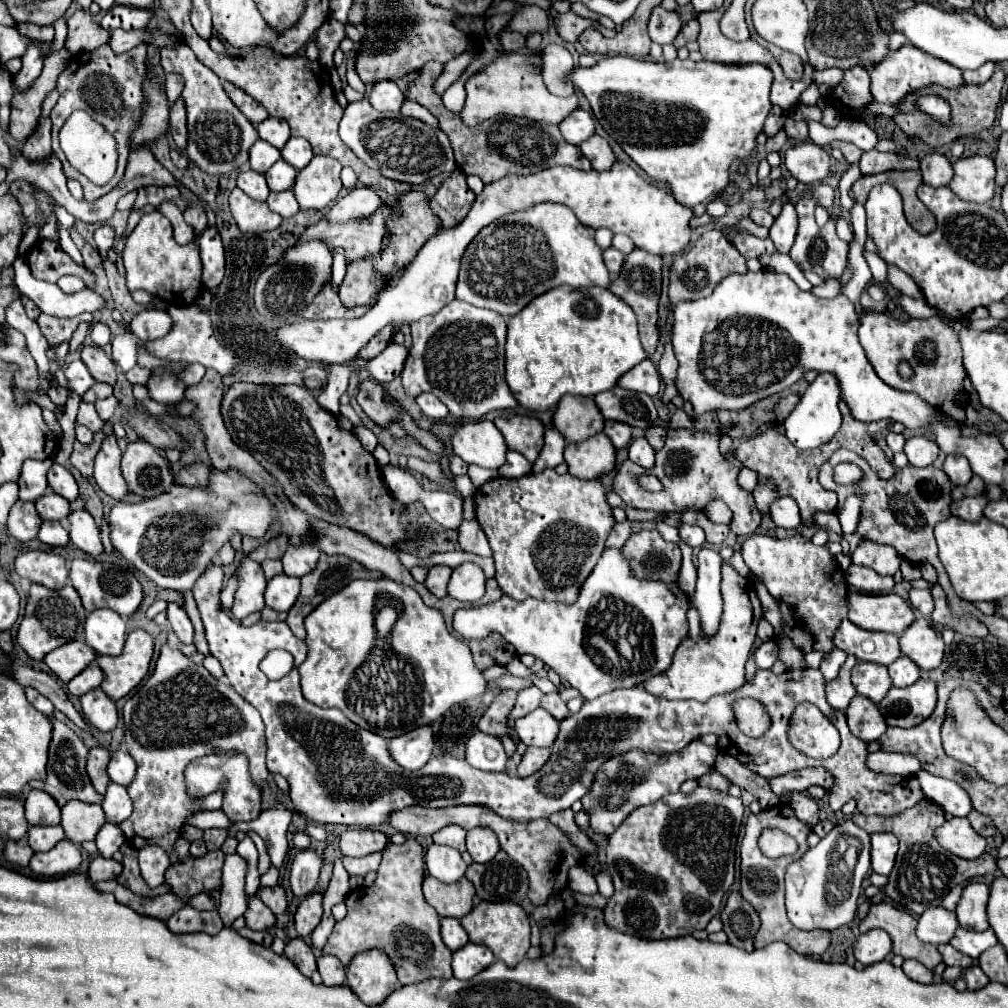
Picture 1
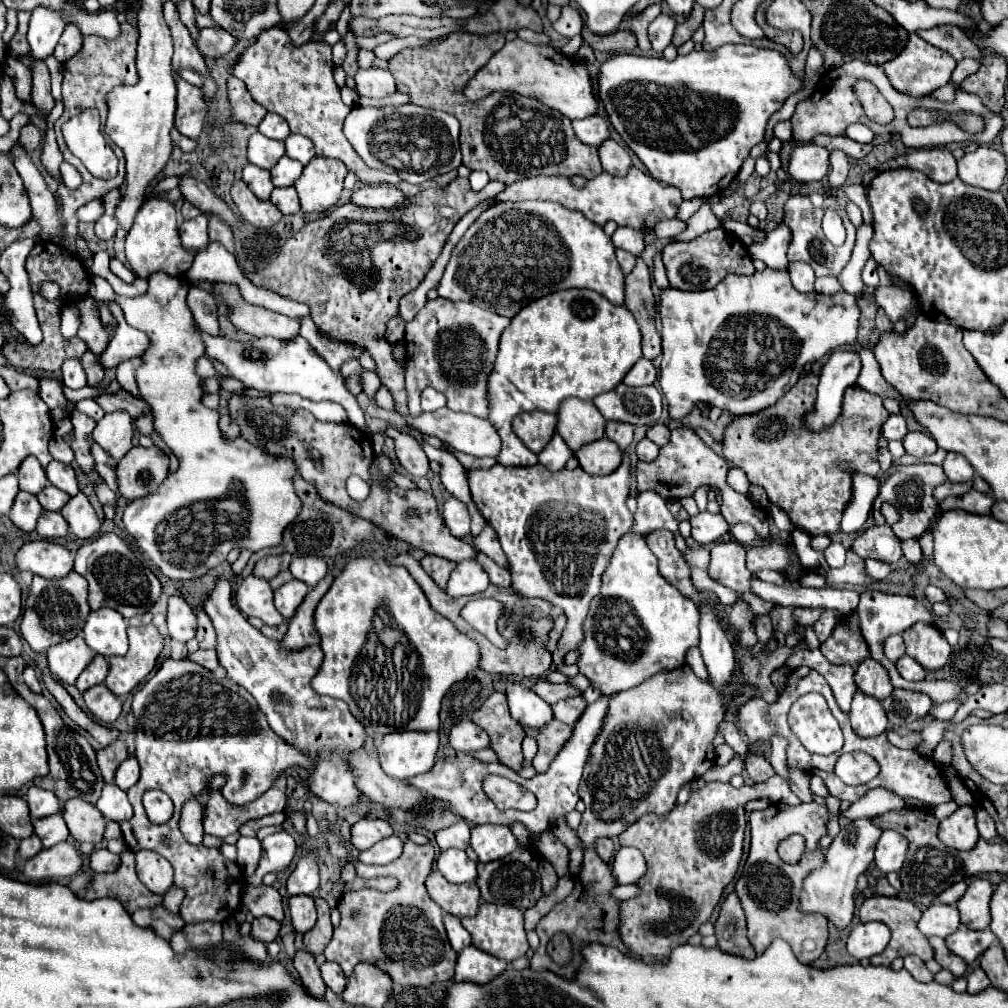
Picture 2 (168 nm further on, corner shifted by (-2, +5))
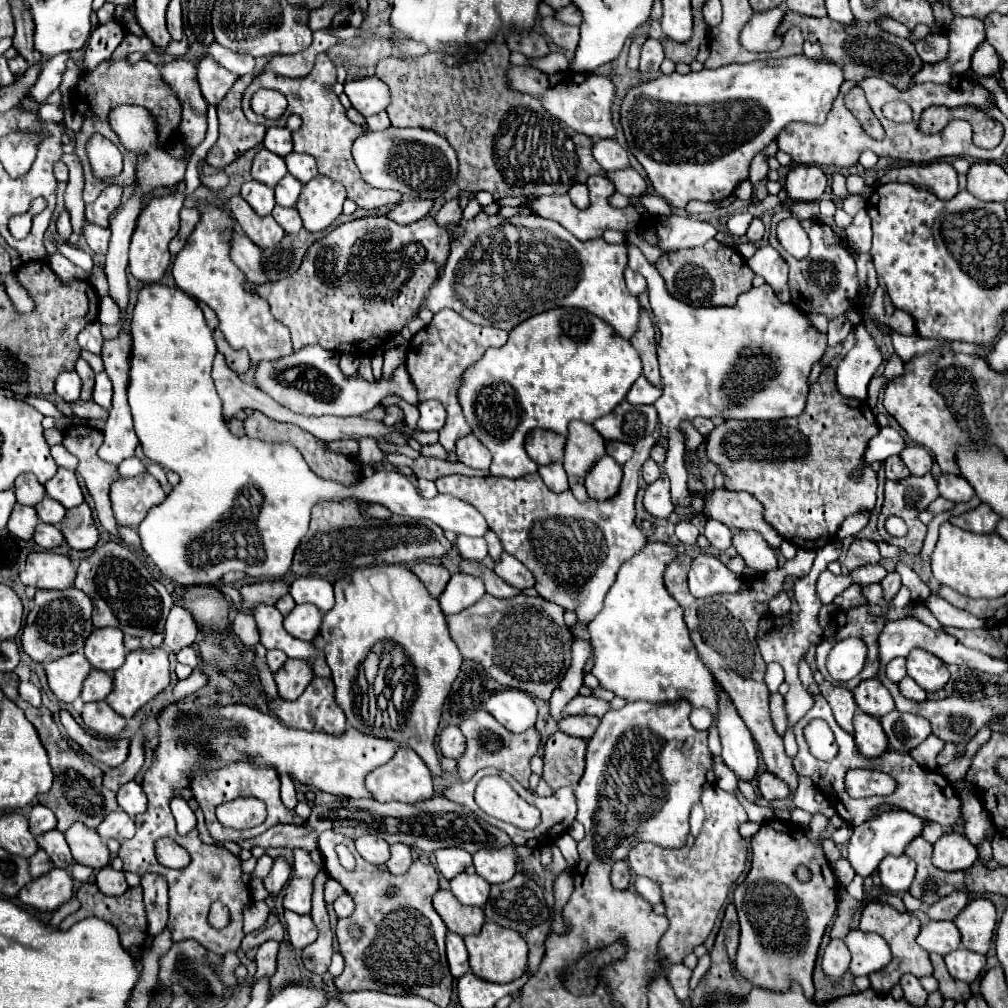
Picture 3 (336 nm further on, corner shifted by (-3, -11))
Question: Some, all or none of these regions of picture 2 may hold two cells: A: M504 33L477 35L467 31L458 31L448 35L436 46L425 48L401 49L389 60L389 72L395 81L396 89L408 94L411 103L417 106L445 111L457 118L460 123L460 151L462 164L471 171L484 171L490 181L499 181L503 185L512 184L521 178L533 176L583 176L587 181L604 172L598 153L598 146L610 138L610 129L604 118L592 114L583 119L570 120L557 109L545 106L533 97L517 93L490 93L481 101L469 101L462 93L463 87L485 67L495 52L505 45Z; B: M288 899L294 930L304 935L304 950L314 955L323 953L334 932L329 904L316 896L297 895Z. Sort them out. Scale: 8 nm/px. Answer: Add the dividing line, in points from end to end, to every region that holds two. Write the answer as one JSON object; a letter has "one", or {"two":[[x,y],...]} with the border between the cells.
{"A":{"two":[[572,120],[571,127],[574,133],[586,144],[597,147]]},"B":{"two":[[314,896],[317,917],[315,923],[304,935]]}}

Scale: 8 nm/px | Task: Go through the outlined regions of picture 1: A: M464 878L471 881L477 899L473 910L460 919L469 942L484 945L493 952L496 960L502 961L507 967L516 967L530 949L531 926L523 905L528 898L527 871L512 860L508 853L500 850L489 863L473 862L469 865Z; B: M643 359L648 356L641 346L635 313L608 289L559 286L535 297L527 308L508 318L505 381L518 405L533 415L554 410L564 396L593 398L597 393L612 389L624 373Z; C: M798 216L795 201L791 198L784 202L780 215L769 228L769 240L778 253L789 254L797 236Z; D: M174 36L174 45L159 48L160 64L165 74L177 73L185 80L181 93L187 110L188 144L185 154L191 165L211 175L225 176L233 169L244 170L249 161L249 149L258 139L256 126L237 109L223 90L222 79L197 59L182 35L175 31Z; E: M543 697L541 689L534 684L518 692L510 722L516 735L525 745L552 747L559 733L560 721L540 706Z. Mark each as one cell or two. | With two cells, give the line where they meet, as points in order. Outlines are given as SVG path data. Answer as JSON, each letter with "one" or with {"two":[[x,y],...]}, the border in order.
{"A":{"two":[[477,899],[495,902],[507,900],[522,904]]},"B":"one","C":"one","D":"one","E":{"two":[[540,706],[518,716],[511,723]]}}

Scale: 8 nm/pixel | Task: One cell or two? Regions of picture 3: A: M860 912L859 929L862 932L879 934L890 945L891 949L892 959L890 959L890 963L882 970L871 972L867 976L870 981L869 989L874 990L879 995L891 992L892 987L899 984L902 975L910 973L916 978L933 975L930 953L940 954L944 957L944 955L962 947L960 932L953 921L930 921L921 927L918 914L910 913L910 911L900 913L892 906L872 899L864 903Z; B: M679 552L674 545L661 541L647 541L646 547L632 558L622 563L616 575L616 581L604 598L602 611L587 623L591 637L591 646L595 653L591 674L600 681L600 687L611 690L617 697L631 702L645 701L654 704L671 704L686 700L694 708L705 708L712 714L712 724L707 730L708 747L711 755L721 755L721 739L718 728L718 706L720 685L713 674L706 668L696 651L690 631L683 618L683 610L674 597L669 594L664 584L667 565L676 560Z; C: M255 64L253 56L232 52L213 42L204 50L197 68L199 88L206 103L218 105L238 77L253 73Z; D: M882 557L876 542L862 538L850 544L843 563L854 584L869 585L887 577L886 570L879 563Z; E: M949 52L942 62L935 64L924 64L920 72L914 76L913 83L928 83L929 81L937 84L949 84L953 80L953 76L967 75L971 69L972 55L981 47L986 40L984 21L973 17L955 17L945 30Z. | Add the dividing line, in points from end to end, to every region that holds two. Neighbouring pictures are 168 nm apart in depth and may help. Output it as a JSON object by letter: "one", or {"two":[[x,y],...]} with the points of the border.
{"A":{"two":[[921,927],[917,934],[916,942],[928,954]]},"B":"one","C":{"two":[[203,57],[211,55],[219,63],[239,76]]},"D":{"two":[[878,563],[864,564],[853,567],[848,571]]},"E":"one"}

